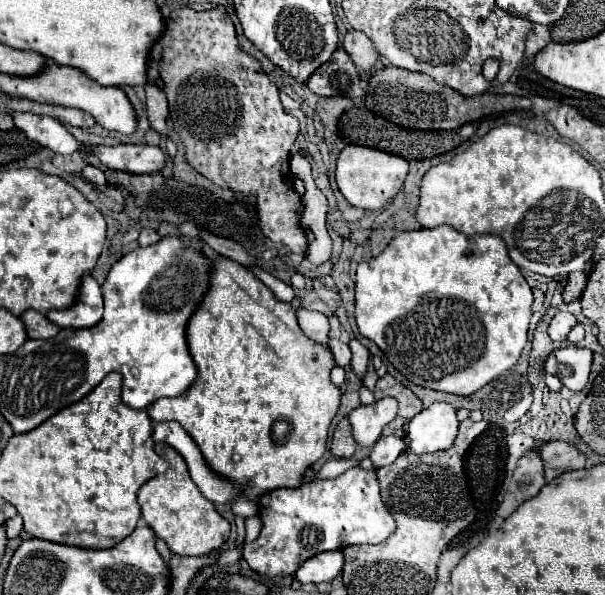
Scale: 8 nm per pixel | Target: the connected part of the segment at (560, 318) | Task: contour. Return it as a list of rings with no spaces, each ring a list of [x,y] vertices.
[[[560,312],[560,314],[556,314],[556,316],[552,318],[552,322],[550,322],[550,326],[548,326],[548,336],[550,336],[552,340],[564,342],[566,336],[568,336],[568,332],[570,332],[570,328],[572,328],[574,324],[576,324],[574,314],[570,314],[570,312]]]

